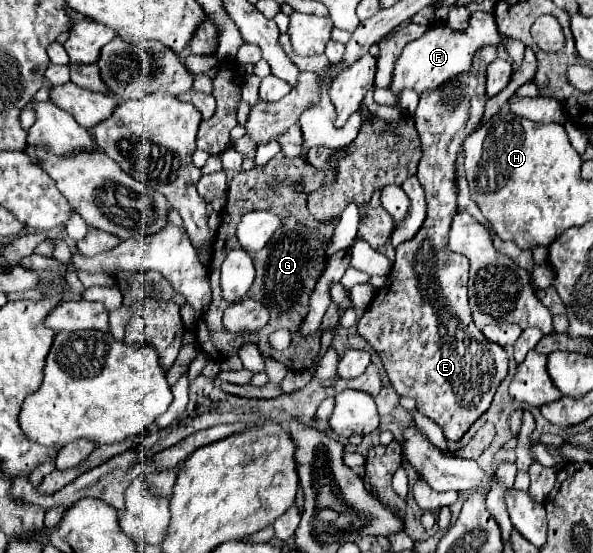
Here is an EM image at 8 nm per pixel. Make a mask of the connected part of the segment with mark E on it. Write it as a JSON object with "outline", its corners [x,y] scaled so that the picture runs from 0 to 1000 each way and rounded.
{"outline":[[[818,81],[811,85],[801,99],[798,99],[798,114],[794,114],[794,125],[788,132],[777,132],[771,139],[764,139],[761,146],[747,150],[740,161],[730,161],[730,165],[720,165],[710,172],[707,179],[707,190],[700,197],[700,230],[707,237],[707,248],[710,248],[710,262],[717,269],[717,284],[710,284],[710,298],[707,298],[707,309],[703,309],[703,324],[710,331],[710,338],[717,342],[717,356],[720,356],[720,371],[723,371],[723,385],[720,385],[720,396],[717,396],[717,407],[707,414],[703,429],[696,429],[696,436],[683,436],[669,447],[669,468],[663,476],[663,486],[659,494],[653,497],[653,512],[632,530],[626,552],[616,559],[609,580],[605,580],[605,606],[636,635],[636,642],[642,646],[642,656],[653,671],[653,682],[659,689],[659,700],[669,707],[669,714],[686,714],[686,718],[696,718],[700,729],[703,729],[703,740],[723,754],[727,761],[734,761],[744,776],[747,776],[747,787],[757,794],[757,797],[774,797],[788,779],[791,772],[825,740],[828,725],[831,725],[831,714],[841,700],[841,693],[852,685],[855,678],[855,638],[845,624],[825,617],[808,591],[801,591],[798,584],[798,570],[794,570],[794,559],[791,559],[791,544],[788,544],[788,501],[791,501],[791,472],[784,472],[784,465],[764,458],[757,447],[754,447],[754,425],[757,425],[757,400],[764,396],[764,385],[771,382],[771,284],[774,277],[781,273],[781,255],[791,241],[798,241],[808,222],[811,222],[811,212],[815,212],[815,193],[818,193],[818,183],[821,183],[821,172],[818,172],[818,125],[825,118],[825,110],[831,110],[838,103],[838,85],[831,81]]]}

